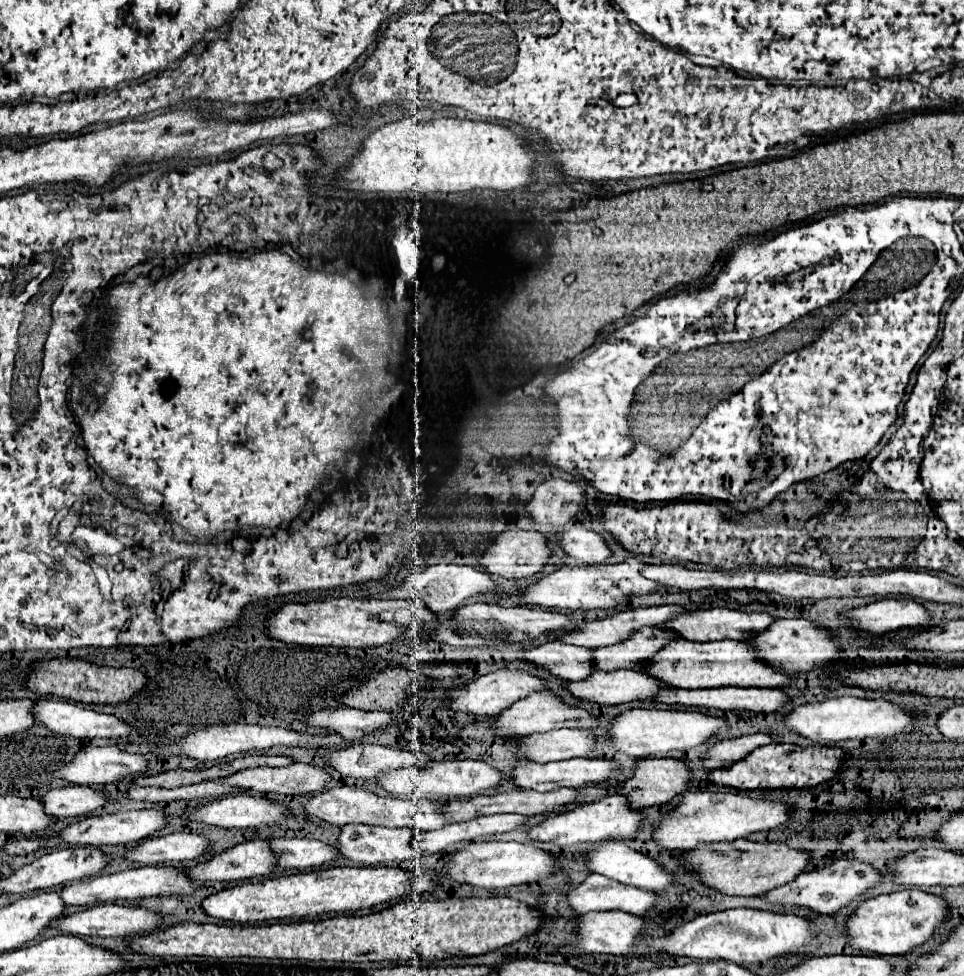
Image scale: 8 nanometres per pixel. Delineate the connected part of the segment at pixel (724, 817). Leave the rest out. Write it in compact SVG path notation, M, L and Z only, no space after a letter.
M688 792L680 798L674 810L660 820L652 832L652 840L664 850L686 852L700 842L734 842L736 838L746 838L758 830L772 830L788 818L792 818L792 812L780 802L752 800L732 792Z

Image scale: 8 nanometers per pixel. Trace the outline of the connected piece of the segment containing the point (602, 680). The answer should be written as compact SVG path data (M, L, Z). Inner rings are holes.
M594 670L586 680L564 682L564 688L574 698L608 706L634 700L648 700L656 690L666 686L660 686L660 682L652 682L652 678L644 678L644 674L636 670Z

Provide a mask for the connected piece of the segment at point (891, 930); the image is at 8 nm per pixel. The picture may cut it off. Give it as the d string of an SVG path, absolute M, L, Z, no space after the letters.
M920 890L890 892L860 902L860 906L848 916L844 924L844 936L848 938L848 944L860 954L900 956L928 942L940 928L940 922L944 922L946 912L946 902L934 894L924 894Z

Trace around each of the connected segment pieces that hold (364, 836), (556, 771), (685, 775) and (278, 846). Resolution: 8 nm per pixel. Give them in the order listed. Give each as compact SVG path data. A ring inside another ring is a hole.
M346 824L340 828L338 836L338 852L362 866L378 866L378 864L394 864L402 860L412 860L420 854L408 846L408 838L412 838L412 828L386 828L386 826L370 826L370 824Z
M568 758L558 762L534 764L534 762L518 762L512 770L512 782L518 788L530 788L536 792L550 792L556 788L578 788L584 784L602 784L610 778L610 774L618 774L618 764L608 760L586 760L586 758Z
M640 758L634 776L628 778L626 782L616 784L616 794L624 796L634 810L642 810L646 806L668 804L674 796L678 796L678 794L682 794L682 792L688 790L688 780L690 780L690 770L680 760L670 760L670 758Z
M268 838L268 844L282 870L316 870L340 858L336 848L310 838Z

